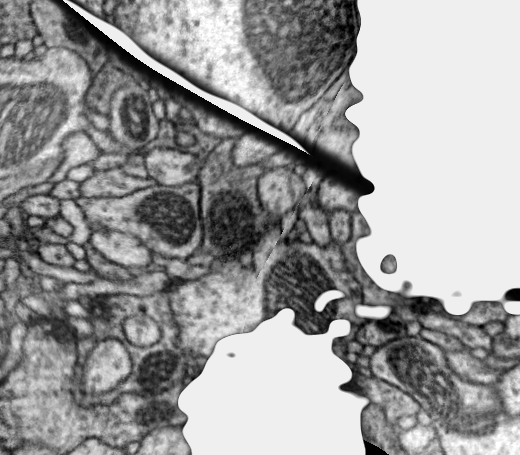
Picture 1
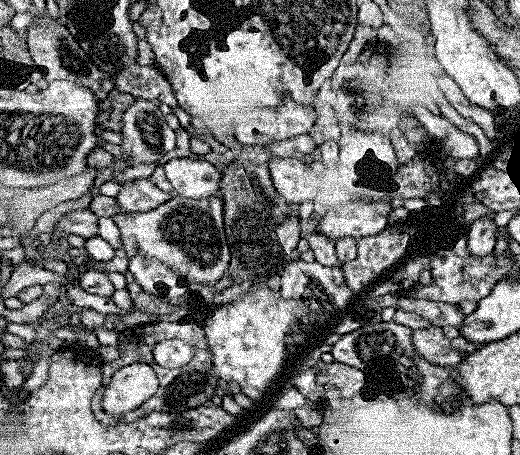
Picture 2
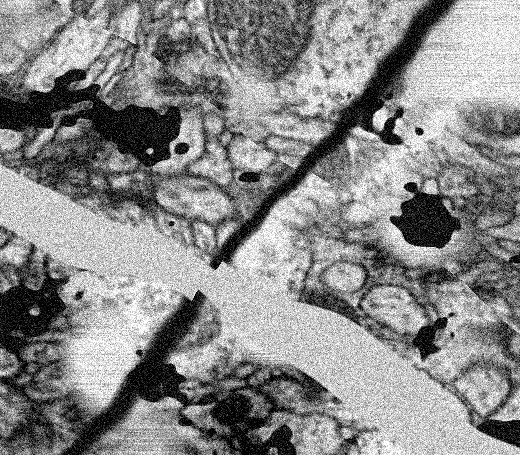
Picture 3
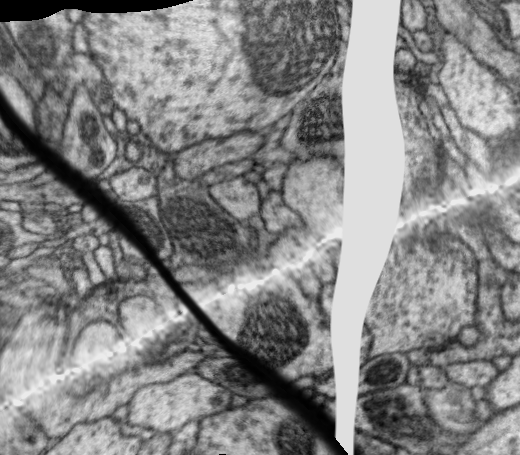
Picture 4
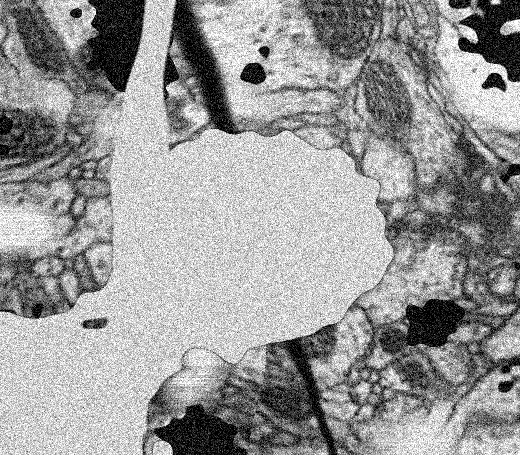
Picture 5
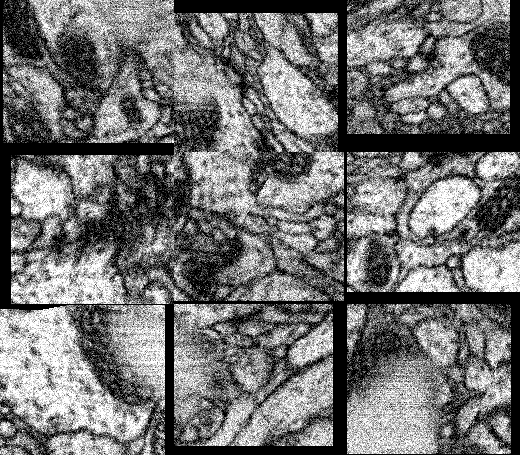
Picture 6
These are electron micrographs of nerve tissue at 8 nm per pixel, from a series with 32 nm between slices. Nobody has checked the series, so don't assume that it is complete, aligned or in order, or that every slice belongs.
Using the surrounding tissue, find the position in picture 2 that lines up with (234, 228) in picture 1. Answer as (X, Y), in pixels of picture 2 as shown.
(261, 247)

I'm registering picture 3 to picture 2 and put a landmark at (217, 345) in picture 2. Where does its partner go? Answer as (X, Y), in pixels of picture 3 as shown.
(302, 271)

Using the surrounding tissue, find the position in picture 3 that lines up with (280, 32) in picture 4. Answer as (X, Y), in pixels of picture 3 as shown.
(276, 20)

